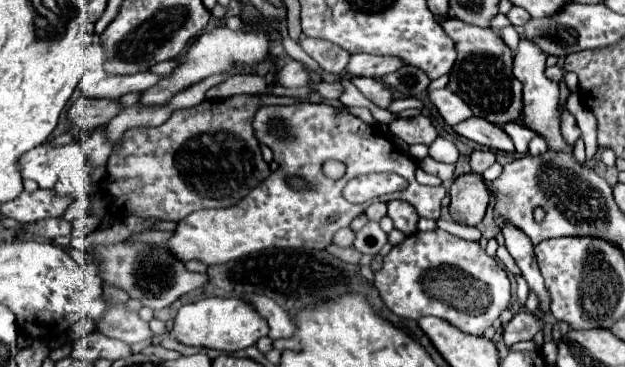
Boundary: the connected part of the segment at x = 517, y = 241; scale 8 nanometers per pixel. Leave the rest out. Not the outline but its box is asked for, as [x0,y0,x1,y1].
[502,227,550,315]

